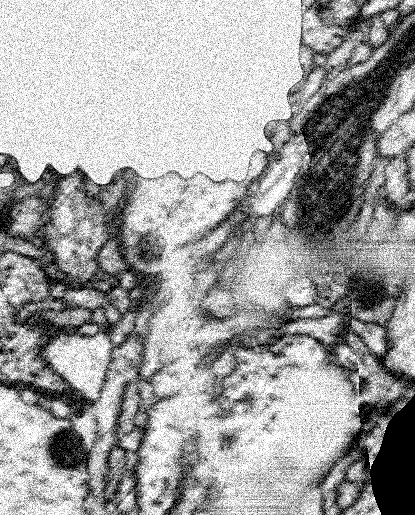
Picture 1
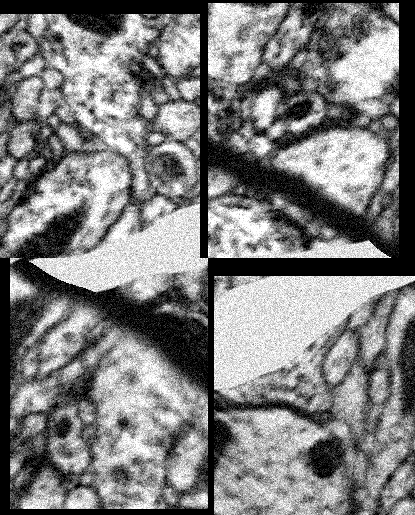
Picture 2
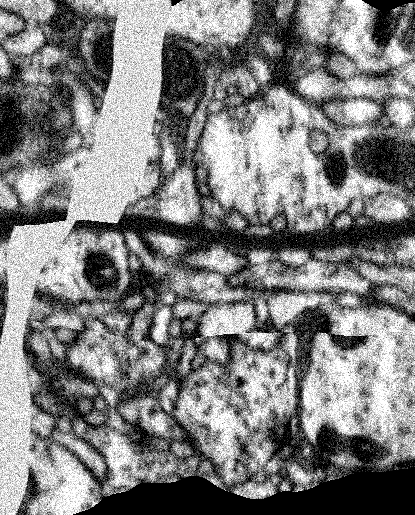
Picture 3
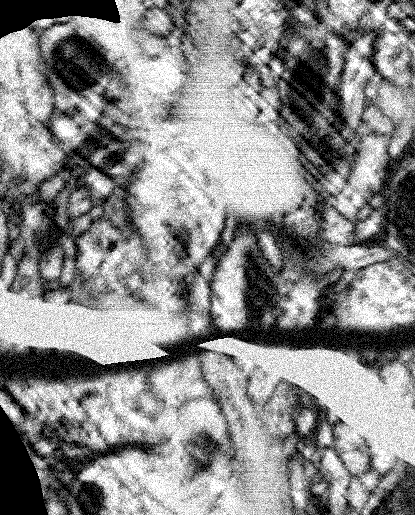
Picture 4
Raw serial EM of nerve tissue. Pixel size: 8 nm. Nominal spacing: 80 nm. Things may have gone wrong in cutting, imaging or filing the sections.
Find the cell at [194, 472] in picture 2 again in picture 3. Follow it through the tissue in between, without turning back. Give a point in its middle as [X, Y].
[350, 111]

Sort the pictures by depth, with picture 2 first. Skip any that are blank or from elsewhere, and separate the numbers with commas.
2, 4, 3, 1

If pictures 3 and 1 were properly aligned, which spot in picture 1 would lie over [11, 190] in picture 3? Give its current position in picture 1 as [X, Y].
[276, 197]

